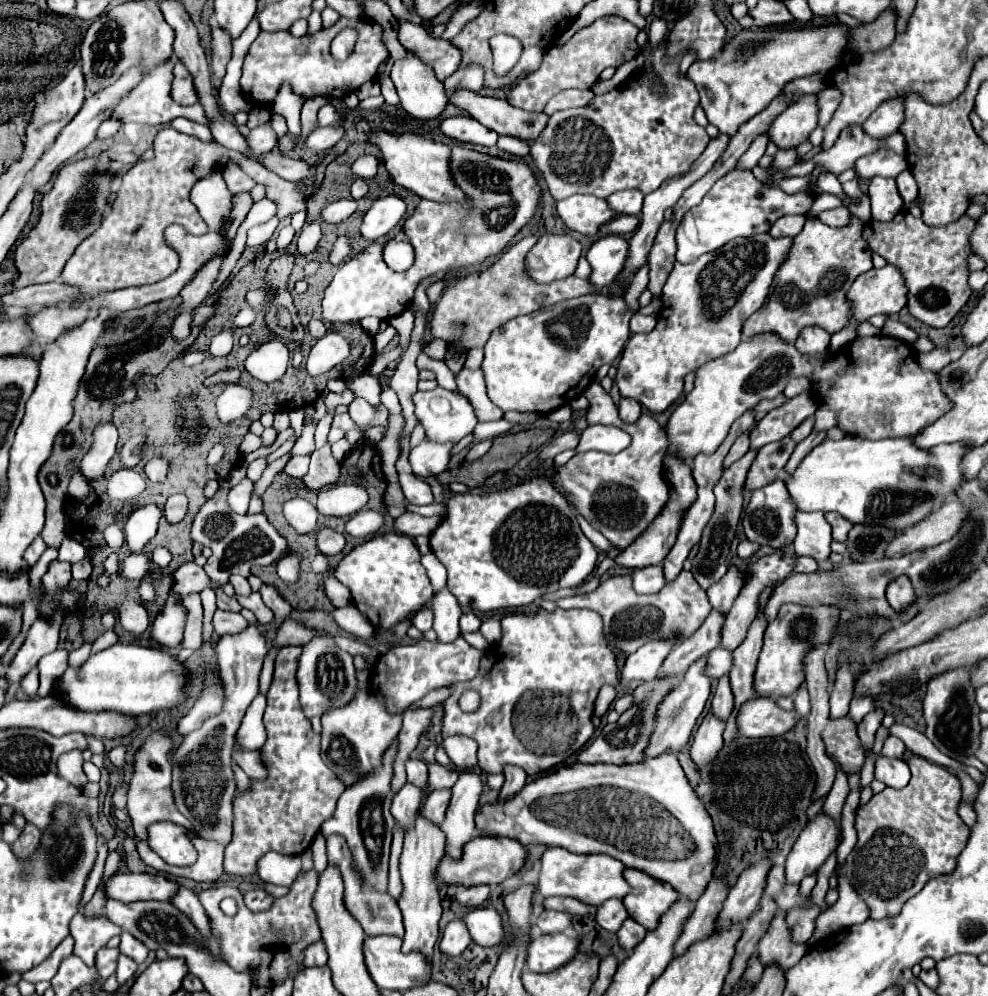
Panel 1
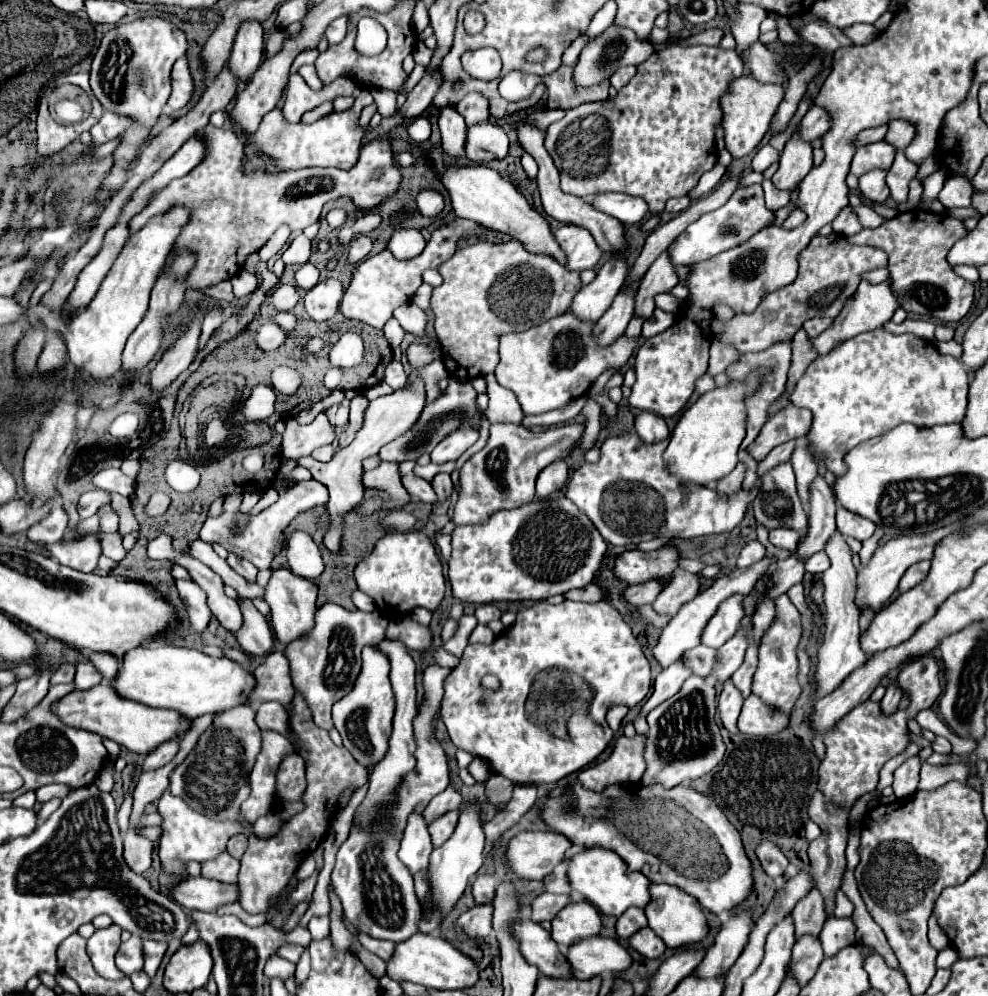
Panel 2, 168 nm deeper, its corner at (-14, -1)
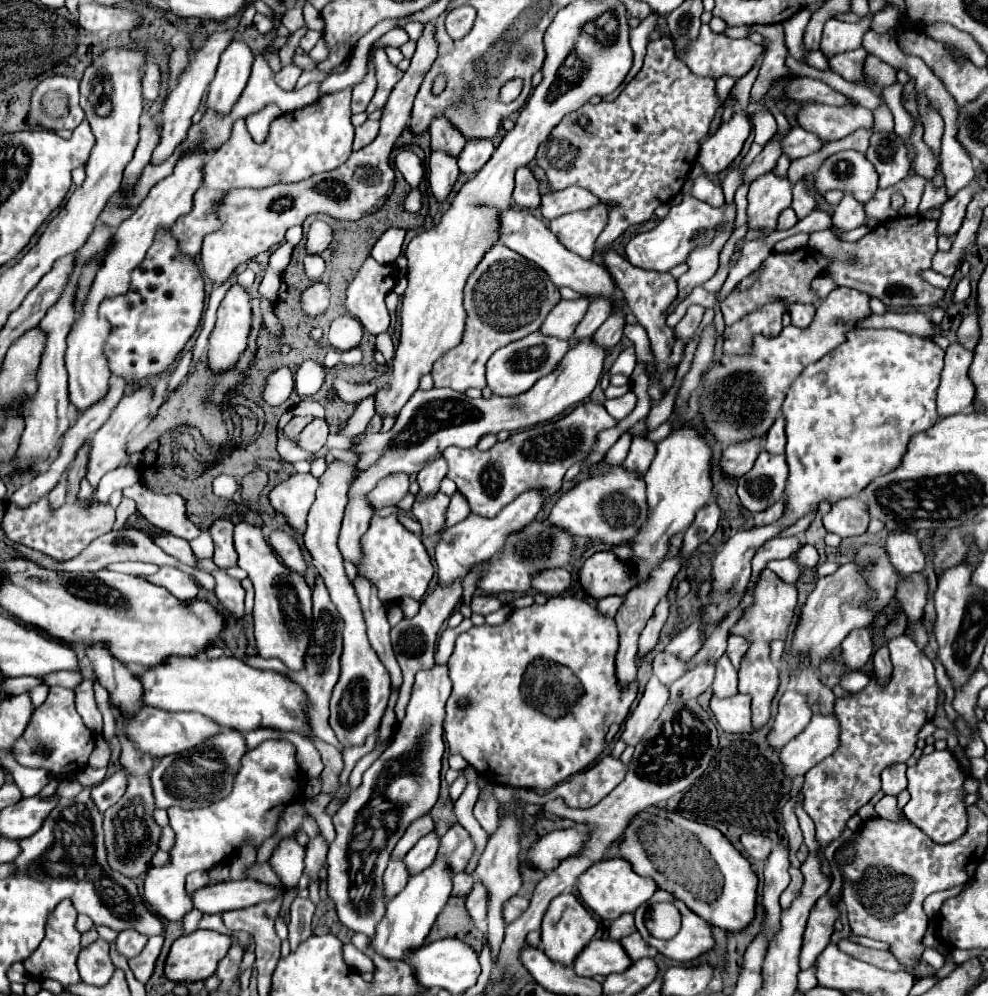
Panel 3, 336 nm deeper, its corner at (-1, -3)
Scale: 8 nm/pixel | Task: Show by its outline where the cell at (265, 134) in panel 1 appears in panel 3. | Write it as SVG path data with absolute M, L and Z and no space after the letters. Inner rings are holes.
M287 65L287 67L283 67L283 69L275 75L275 81L277 81L277 85L279 85L281 89L293 91L299 75L301 75L301 67L297 67L297 65Z

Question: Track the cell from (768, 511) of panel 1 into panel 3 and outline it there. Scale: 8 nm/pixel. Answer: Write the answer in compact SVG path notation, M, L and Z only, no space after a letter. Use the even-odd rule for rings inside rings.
M761 451L755 467L739 479L737 495L741 499L741 505L751 513L769 509L769 505L777 503L783 497L787 475L789 469L785 455L769 455L767 451Z

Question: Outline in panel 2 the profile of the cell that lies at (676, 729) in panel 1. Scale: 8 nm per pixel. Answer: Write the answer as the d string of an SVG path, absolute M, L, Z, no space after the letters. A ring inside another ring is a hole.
M690 675L682 689L666 703L658 705L648 717L650 733L646 739L646 771L640 779L642 787L662 785L672 789L676 785L690 785L692 781L710 773L724 757L726 743L722 739L722 725L716 723L716 689L702 677Z

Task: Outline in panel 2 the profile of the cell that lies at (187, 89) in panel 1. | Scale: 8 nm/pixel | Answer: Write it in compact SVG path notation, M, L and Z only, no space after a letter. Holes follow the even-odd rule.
M180 57L174 67L172 67L172 93L170 93L170 109L178 111L182 107L188 105L190 97L192 97L192 75L188 71L188 61L184 57Z

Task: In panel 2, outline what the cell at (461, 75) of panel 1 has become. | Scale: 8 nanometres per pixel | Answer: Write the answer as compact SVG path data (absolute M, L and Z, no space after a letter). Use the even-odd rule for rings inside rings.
M470 93L462 101L458 101L456 103L456 111L464 117L468 127L488 121L488 103L486 103L486 97L476 95L476 93Z

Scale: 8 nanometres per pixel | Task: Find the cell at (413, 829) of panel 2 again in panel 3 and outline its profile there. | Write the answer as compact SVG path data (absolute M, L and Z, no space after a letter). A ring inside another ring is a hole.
M393 857L385 869L385 875L383 875L385 897L393 899L405 887L407 879L409 879L409 869L407 869L403 857Z

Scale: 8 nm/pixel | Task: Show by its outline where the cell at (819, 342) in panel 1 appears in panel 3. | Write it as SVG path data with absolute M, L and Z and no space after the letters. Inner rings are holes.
M801 303L791 305L791 321L799 329L807 329L813 323L813 313L815 313L813 305L801 305Z

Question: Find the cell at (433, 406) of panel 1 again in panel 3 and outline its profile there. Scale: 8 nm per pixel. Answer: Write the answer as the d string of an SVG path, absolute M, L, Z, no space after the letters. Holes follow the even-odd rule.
M439 457L437 461L429 461L417 475L417 483L421 485L419 495L431 495L439 489L439 481L445 477L447 473L447 461L443 457Z

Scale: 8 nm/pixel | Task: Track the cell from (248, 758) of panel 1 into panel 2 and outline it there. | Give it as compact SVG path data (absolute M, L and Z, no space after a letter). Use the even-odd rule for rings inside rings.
M290 755L286 763L282 761L278 771L278 795L286 801L300 801L306 791L304 759L300 755Z

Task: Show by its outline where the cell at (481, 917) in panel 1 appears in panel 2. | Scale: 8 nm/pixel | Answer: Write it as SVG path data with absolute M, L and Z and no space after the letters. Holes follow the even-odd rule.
M524 919L522 923L514 925L514 933L520 941L520 951L524 959L530 965L536 965L542 975L572 979L568 959L564 959L564 965L558 965L562 959L562 951L558 943L554 943L554 939L548 935L548 931L544 931L538 923Z

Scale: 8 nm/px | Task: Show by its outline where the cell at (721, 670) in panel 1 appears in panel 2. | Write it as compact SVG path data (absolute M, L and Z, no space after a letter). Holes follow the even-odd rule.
M698 645L698 647L684 651L680 659L694 675L706 677L706 675L710 675L710 671L714 667L714 655L716 655L714 649L706 647L706 645Z

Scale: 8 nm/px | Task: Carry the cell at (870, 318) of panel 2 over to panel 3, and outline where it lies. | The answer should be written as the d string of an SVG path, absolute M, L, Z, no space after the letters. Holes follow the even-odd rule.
M837 287L825 301L817 307L817 315L807 329L797 329L793 325L783 327L779 337L755 337L753 353L743 357L727 357L707 371L701 415L705 417L707 429L721 443L737 443L751 439L755 435L765 435L773 421L779 417L781 403L785 399L785 389L795 381L795 377L809 365L829 353L833 347L841 345L857 323L871 315L869 295L857 289Z

